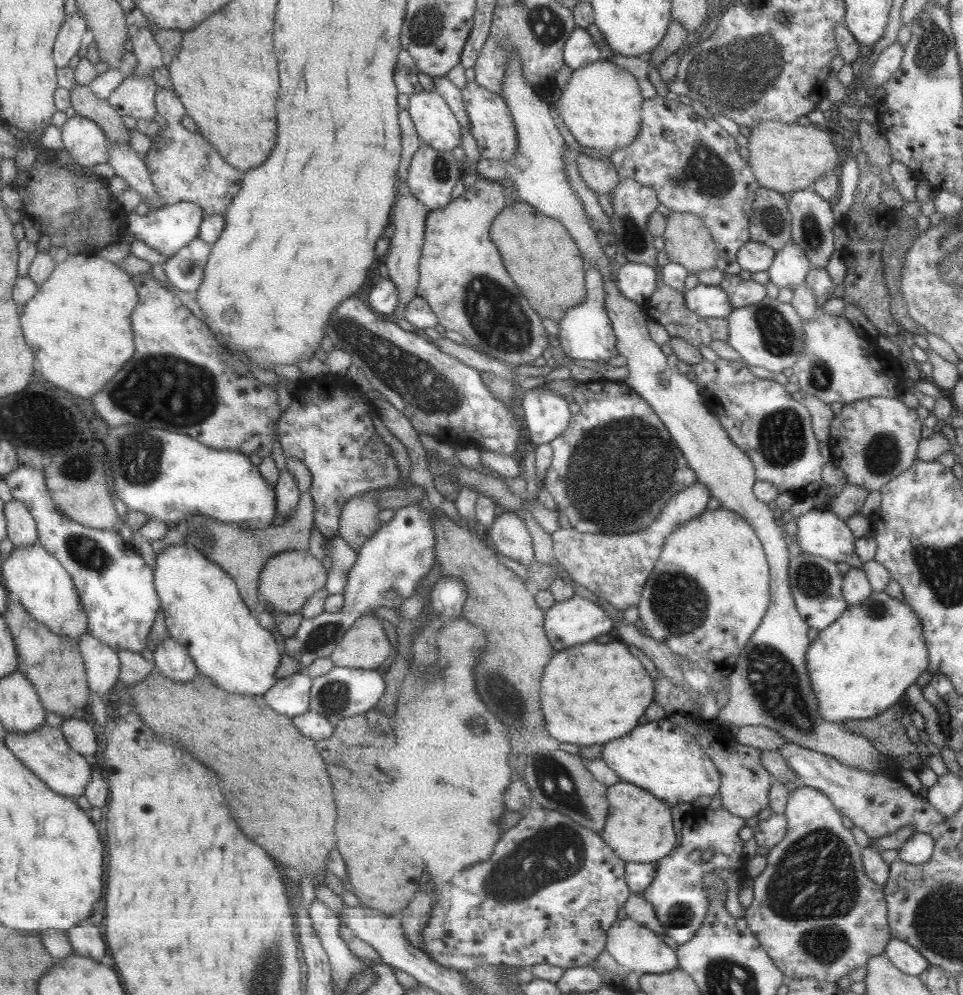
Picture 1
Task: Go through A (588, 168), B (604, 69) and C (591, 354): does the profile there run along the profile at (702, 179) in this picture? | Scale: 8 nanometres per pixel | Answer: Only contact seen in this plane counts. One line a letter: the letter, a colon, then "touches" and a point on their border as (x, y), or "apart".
A: touches (613, 167)
B: touches (636, 133)
C: apart

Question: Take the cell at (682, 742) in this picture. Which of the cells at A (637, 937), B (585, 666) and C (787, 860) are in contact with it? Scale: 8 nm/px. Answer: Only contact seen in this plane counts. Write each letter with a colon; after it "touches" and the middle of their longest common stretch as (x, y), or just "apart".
A: apart
B: touches (620, 736)
C: apart

